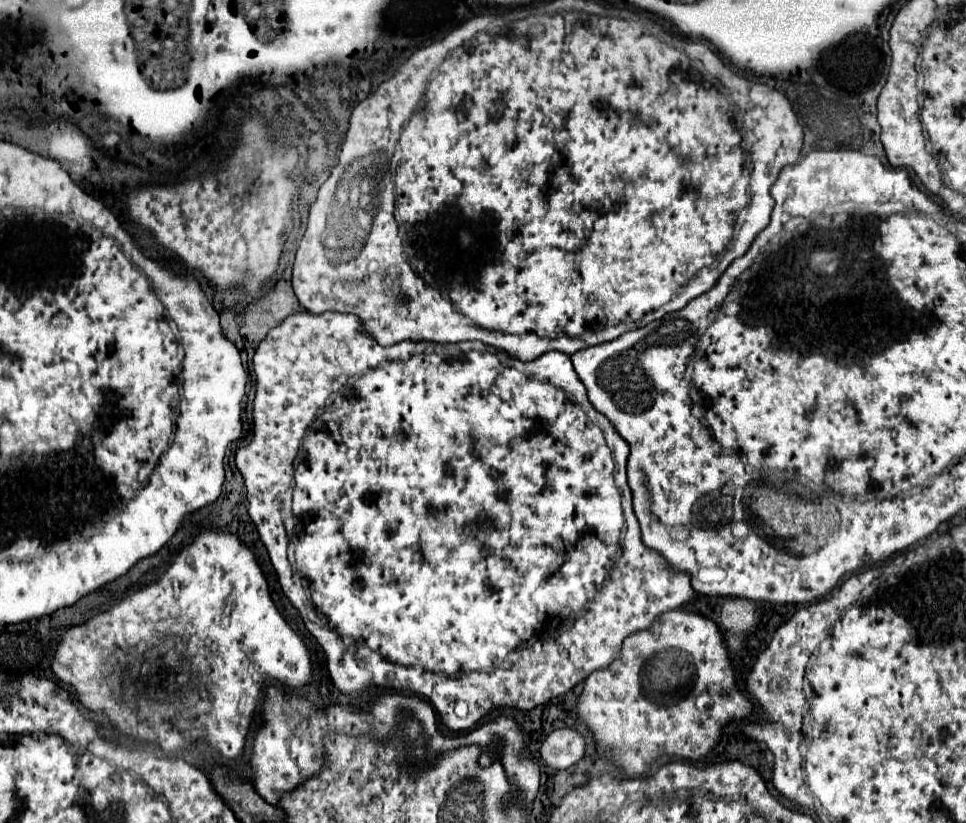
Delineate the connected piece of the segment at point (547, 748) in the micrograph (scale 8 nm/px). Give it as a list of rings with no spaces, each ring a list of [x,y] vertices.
[[[555,729],[541,745],[539,749],[541,761],[555,767],[555,769],[567,769],[583,759],[585,755],[585,737],[571,729]]]

